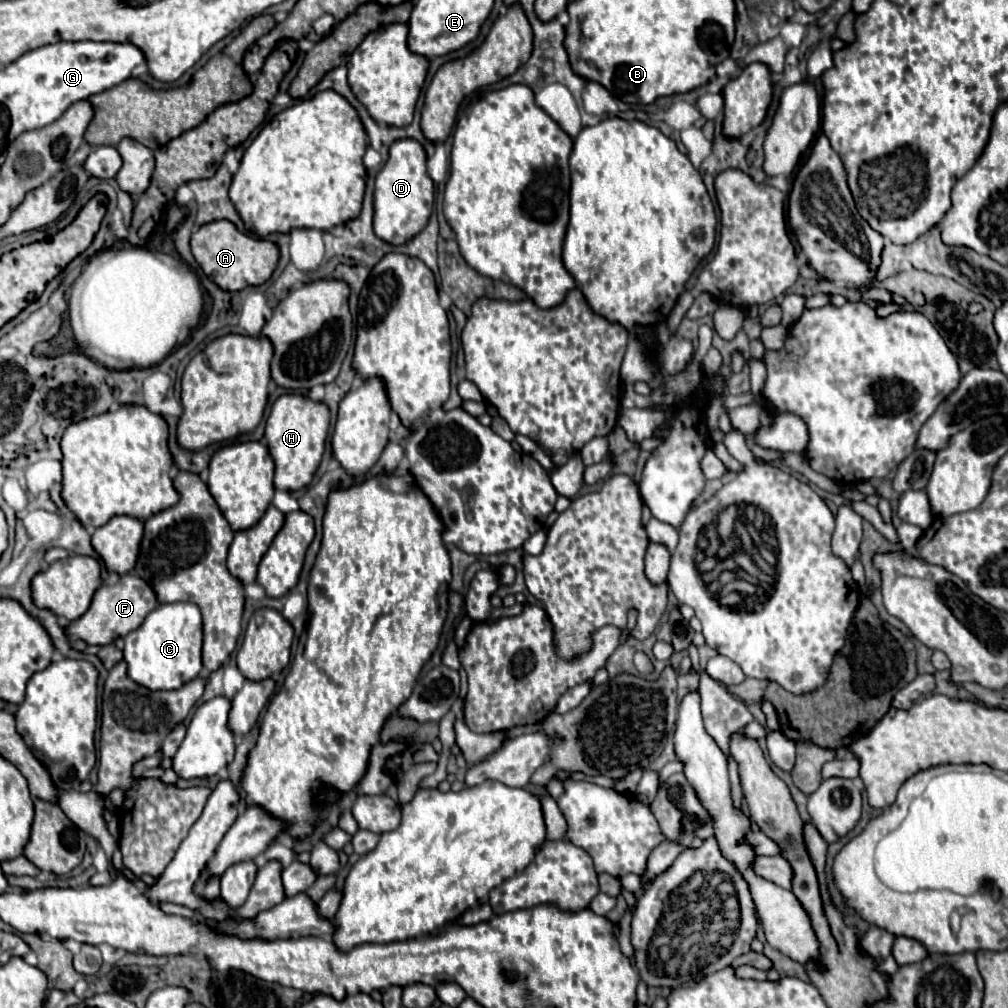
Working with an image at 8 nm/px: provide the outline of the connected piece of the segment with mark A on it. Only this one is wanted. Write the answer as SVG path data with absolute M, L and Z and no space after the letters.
M215 220L211 224L203 224L191 236L191 252L203 272L223 290L235 292L245 286L259 286L271 278L273 270L279 262L279 248L275 242L251 238L237 230L237 226L229 220Z

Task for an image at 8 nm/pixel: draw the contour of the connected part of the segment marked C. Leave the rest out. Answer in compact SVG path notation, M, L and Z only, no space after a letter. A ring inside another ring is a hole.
M173 602L159 604L137 630L125 636L123 654L131 680L151 690L175 690L193 680L203 670L201 650L203 620L199 606L193 602Z

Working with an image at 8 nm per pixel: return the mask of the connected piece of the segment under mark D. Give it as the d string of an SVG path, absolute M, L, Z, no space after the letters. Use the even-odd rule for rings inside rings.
M413 138L395 140L389 148L389 160L375 180L375 216L373 228L381 240L389 244L403 244L421 232L433 210L433 180L427 172L427 152L423 144Z

